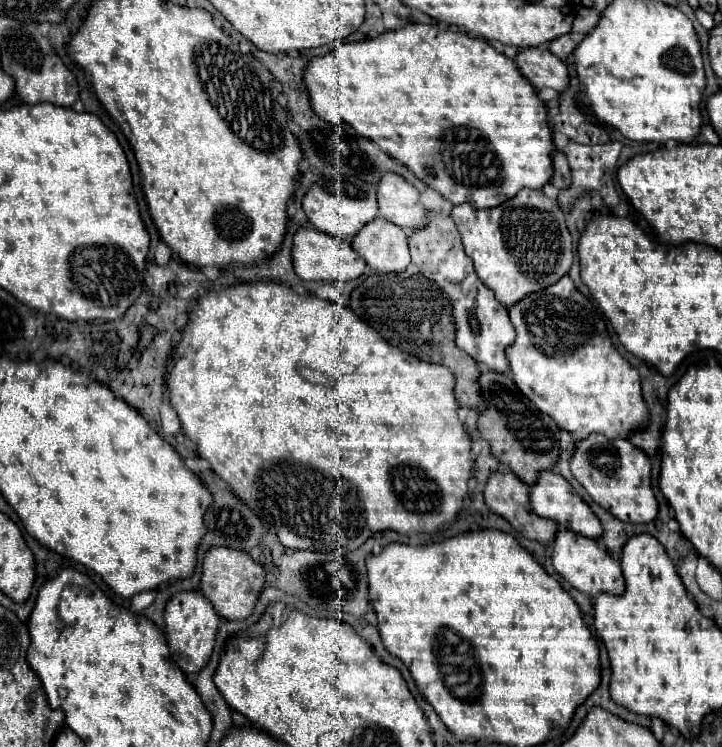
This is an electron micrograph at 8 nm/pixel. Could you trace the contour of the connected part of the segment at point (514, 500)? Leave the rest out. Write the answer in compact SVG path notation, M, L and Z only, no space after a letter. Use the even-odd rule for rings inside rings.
M494 471L486 481L484 501L490 511L502 515L524 537L548 543L554 537L556 523L530 511L530 503L526 503L526 491L528 485L522 483L514 473Z

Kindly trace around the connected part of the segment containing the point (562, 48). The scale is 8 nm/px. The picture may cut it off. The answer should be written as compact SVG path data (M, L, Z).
M562 35L562 37L554 39L554 41L548 45L548 49L550 49L556 57L560 57L560 59L566 59L566 57L572 53L574 47L576 47L576 43L574 43L568 35Z

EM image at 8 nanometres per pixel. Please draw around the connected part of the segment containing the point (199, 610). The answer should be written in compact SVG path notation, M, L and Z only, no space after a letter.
M180 591L170 597L164 609L164 623L166 623L166 641L172 653L172 659L184 673L198 673L206 661L210 659L214 637L220 627L220 617L210 607L210 601L200 591Z

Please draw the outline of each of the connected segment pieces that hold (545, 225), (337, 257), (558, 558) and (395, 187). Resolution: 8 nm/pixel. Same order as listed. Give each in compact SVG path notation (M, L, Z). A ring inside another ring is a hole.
M522 189L516 197L492 209L476 209L470 203L454 205L452 217L462 235L466 255L474 261L478 277L496 293L502 305L514 305L524 295L546 289L568 273L572 237L556 213L558 203L534 189Z
M298 229L292 245L292 263L298 277L306 281L352 281L364 273L364 259L352 251L350 243L342 237L326 235L316 229Z
M558 531L554 537L552 547L552 565L556 573L560 573L574 589L586 593L586 595L600 595L600 593L616 593L620 595L624 591L624 577L620 571L620 563L606 553L594 539L582 537L574 531Z
M384 173L378 181L378 215L400 227L426 225L426 209L418 201L418 191L396 173Z

